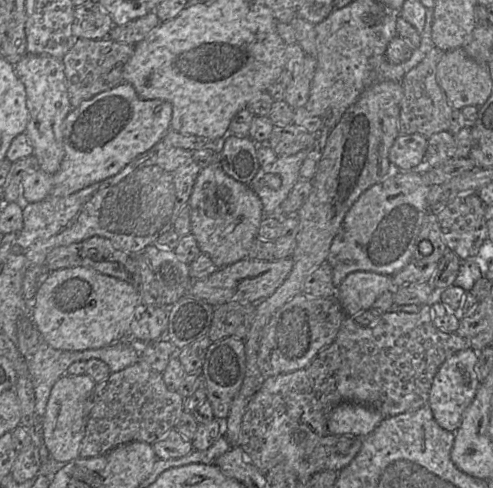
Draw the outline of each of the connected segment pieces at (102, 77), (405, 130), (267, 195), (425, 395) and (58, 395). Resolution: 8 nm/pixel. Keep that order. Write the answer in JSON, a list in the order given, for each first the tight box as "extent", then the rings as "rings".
[{"extent":[62,38,134,107],"rings":[[[78,38],[62,58],[70,105],[78,107],[83,101],[109,90],[123,80],[123,69],[134,53],[134,45],[116,42],[110,38]]]},{"extent":[399,47,453,138],"rings":[[[433,47],[425,58],[412,68],[401,80],[403,97],[400,103],[399,132],[400,135],[421,134],[429,138],[435,133],[448,131],[453,107],[436,80],[437,65],[444,51]]]},{"extent":[247,149,314,216],"rings":[[[304,149],[290,156],[278,156],[270,165],[259,168],[247,184],[260,198],[263,215],[278,216],[281,203],[297,183],[299,170],[304,160],[314,149]]]},{"extent":[305,304,470,418],"rings":[[[425,304],[418,313],[392,312],[382,314],[372,326],[361,326],[347,317],[333,343],[320,351],[305,368],[317,398],[327,415],[343,402],[353,402],[379,411],[385,418],[412,411],[428,403],[436,372],[449,357],[470,349],[468,339],[457,333],[444,333],[433,323],[432,307]]]},{"extent":[43,374,96,463],"rings":[[[66,374],[59,378],[52,388],[43,417],[43,439],[50,455],[56,461],[68,463],[79,457],[91,408],[91,395],[96,384],[88,374]]]}]

